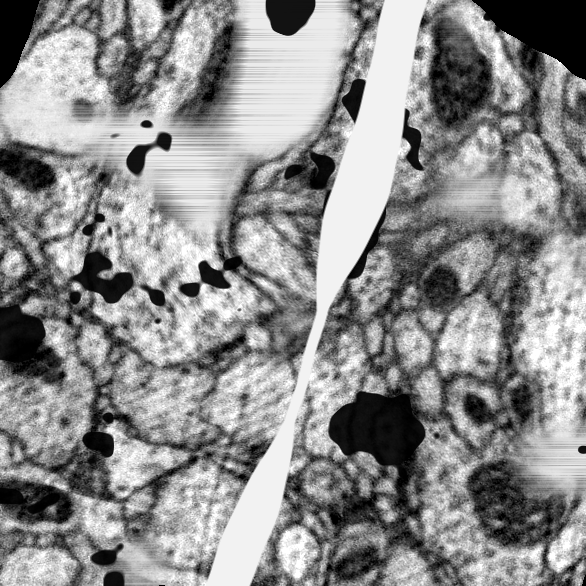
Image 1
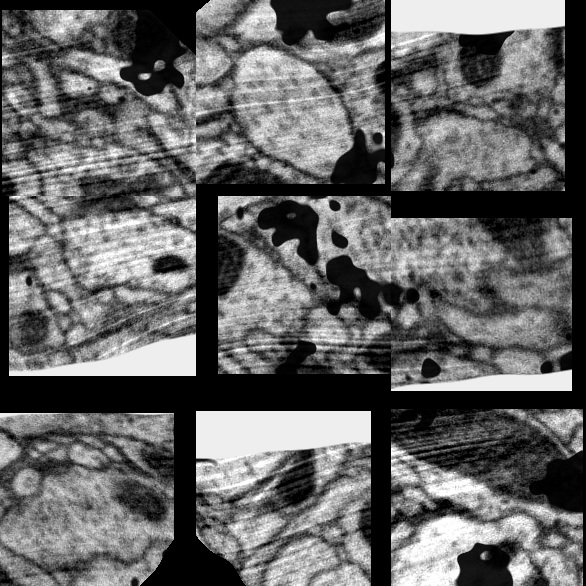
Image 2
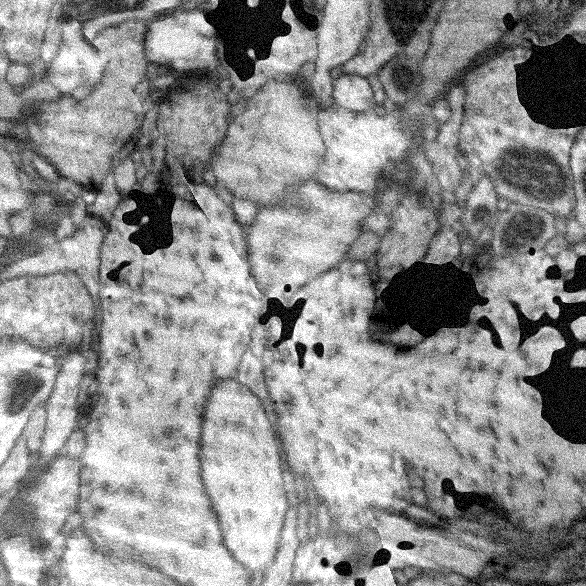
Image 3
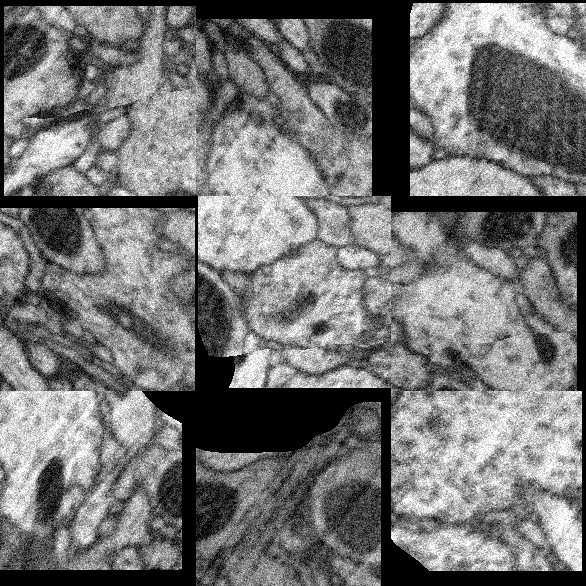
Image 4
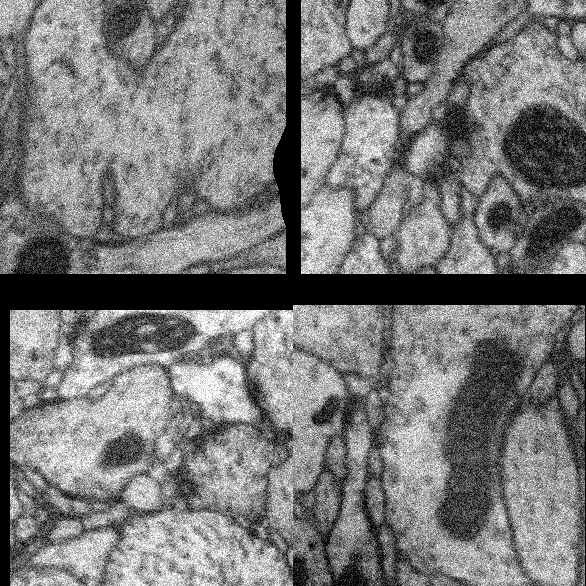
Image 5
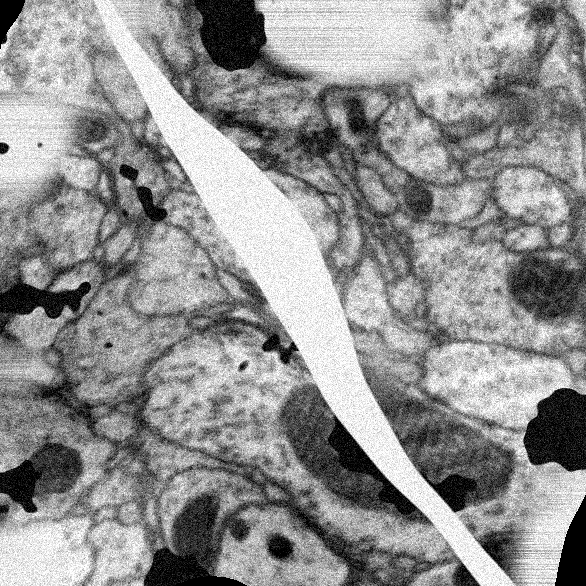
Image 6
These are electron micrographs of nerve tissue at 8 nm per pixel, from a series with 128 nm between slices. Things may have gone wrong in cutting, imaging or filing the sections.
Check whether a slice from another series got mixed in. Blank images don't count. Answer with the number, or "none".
none

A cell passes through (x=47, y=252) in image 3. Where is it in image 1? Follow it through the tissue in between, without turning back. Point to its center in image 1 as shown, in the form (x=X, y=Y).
(x=72, y=258)

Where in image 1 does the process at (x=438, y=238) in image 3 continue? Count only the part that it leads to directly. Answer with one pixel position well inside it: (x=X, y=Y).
(x=470, y=346)

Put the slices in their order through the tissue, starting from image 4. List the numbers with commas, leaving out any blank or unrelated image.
4, 2, 6, 1, 5, 3

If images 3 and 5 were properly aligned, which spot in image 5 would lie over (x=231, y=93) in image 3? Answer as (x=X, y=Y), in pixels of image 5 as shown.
(x=265, y=438)

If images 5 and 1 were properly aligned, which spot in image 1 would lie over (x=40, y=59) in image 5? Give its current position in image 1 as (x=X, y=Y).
(x=307, y=221)

